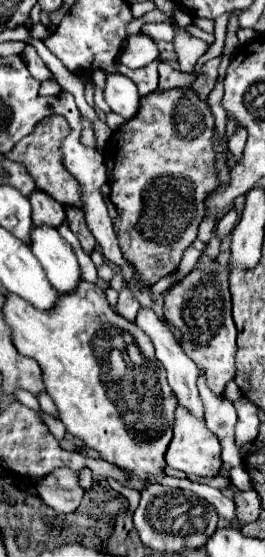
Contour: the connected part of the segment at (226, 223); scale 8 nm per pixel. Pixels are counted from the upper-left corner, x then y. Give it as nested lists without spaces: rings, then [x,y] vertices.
[[[232,210],[232,212],[228,212],[220,222],[218,222],[218,230],[216,230],[216,238],[218,240],[224,240],[224,238],[228,238],[230,234],[232,234],[232,230],[234,230],[234,226],[236,226],[236,222],[238,222],[238,216],[236,216],[236,212]]]

